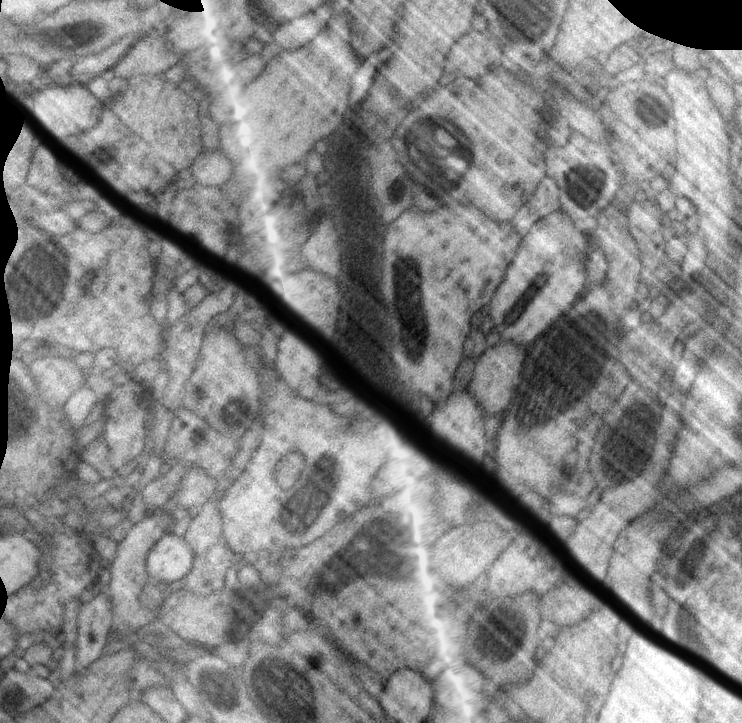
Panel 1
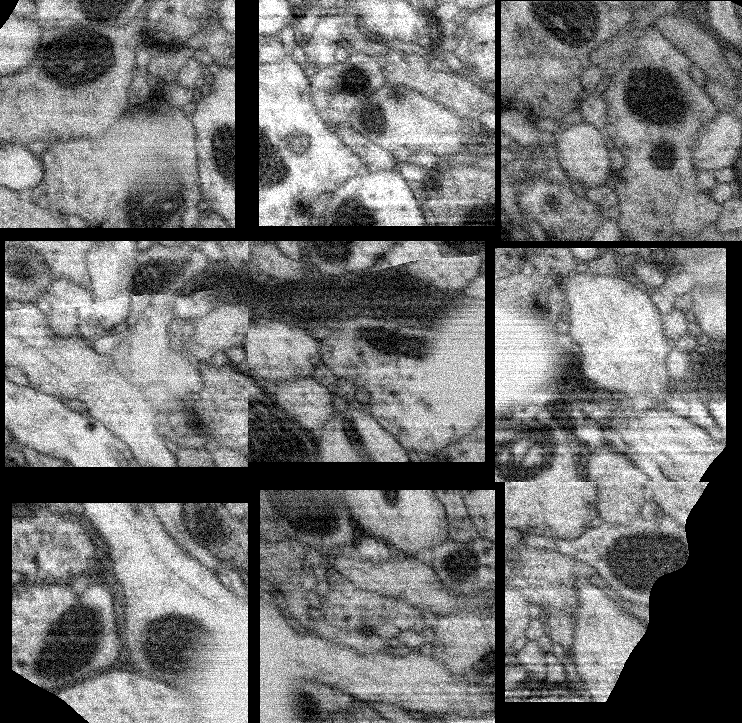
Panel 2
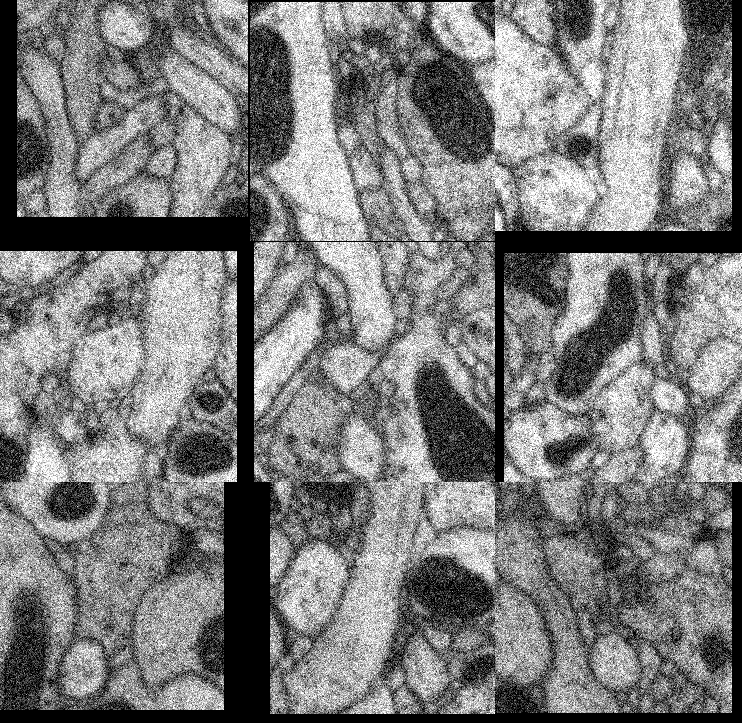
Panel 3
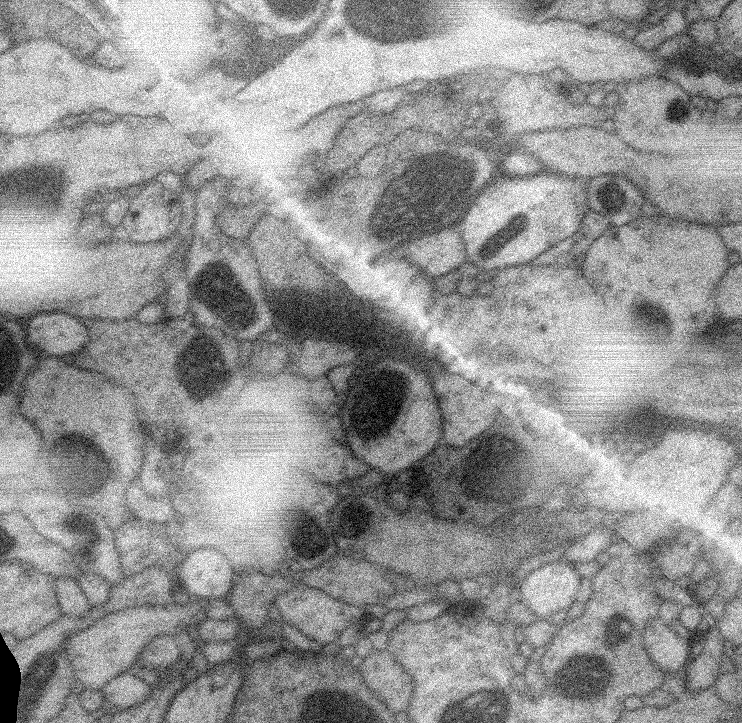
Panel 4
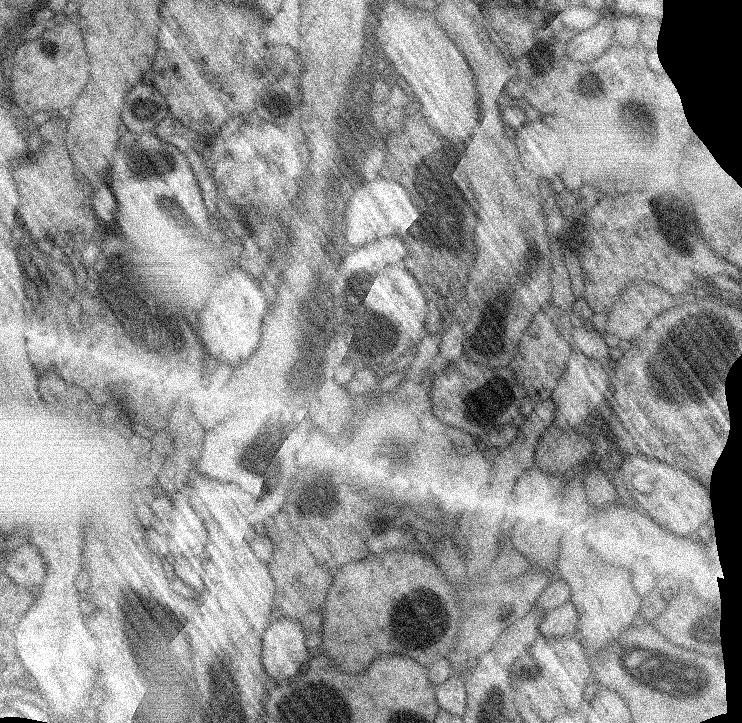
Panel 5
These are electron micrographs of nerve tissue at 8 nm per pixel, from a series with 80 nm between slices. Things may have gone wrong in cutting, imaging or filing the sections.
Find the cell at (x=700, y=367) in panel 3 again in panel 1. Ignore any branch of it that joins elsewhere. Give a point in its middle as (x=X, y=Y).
(x=58, y=378)

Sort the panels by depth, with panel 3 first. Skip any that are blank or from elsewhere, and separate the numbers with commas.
3, 5, 4, 2, 1

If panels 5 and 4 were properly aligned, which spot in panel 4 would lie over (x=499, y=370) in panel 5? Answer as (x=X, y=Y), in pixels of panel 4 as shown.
(x=334, y=535)

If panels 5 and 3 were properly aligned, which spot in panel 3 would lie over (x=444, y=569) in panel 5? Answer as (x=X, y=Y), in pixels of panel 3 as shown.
(x=44, y=105)

